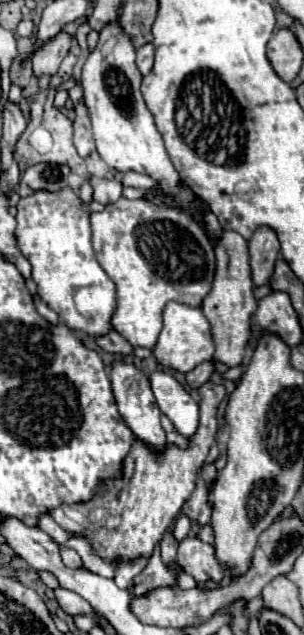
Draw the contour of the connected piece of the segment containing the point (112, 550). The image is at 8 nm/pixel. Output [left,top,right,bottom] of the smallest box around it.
[50,383,226,567]

